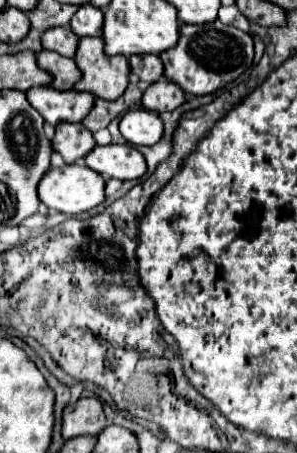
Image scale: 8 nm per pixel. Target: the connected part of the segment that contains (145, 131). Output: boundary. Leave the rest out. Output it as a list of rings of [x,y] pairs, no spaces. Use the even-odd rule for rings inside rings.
[[[127,111],[119,123],[119,129],[131,145],[151,147],[163,135],[163,121],[151,111]]]

